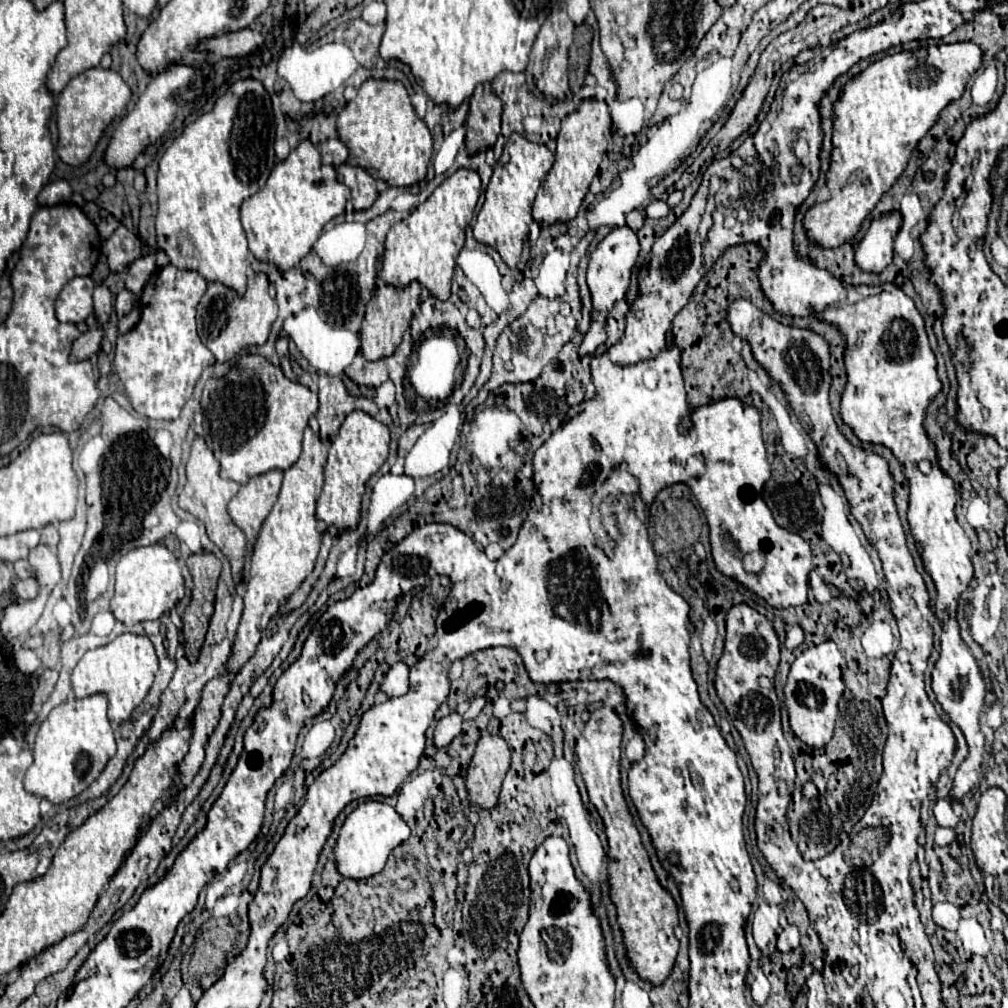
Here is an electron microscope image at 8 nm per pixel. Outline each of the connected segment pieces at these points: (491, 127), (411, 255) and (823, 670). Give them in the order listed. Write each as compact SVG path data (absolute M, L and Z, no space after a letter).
M489 85L475 87L469 101L469 115L465 121L467 153L475 155L495 145L501 129L501 101L489 93Z
M459 169L451 177L447 177L433 195L421 203L411 215L399 223L395 223L385 241L383 265L381 265L381 281L403 289L409 283L417 281L421 287L429 291L429 295L439 301L447 301L451 293L451 277L455 271L455 259L465 243L465 227L473 217L477 199L481 191L481 179L475 171Z
M825 641L801 651L791 665L785 685L785 707L789 711L789 723L793 733L809 747L825 747L833 735L833 725L839 715L837 703L843 695L841 679L841 653L833 641Z

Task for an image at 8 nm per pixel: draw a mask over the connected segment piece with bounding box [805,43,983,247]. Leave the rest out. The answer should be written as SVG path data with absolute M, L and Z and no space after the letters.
M975 43L931 45L927 47L923 57L913 51L885 55L881 61L875 61L861 75L845 85L841 99L835 103L833 155L827 173L827 187L831 189L831 199L827 203L817 203L805 215L805 229L809 239L815 239L815 243L823 247L839 247L857 235L865 217L875 209L879 199L895 185L895 181L905 171L917 143L939 121L941 111L951 101L961 99L961 95L965 93L965 85L981 67L981 63L983 51Z

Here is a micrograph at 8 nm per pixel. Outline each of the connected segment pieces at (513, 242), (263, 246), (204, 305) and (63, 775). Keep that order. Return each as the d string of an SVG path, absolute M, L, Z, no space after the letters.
M513 133L509 141L503 147L503 155L499 157L491 181L487 185L485 203L477 215L477 221L473 225L473 235L479 243L493 247L501 259L515 269L521 257L523 243L529 235L529 225L533 221L531 207L535 201L535 195L545 179L545 175L553 167L553 153L545 145L537 145L521 137L519 133Z
M303 141L289 157L275 165L267 185L259 195L245 199L241 207L241 223L247 233L249 251L255 259L275 265L279 271L289 271L311 251L325 223L345 213L347 187L337 181L333 167L323 167L321 155L311 141Z
M265 273L253 275L247 283L243 297L237 297L235 291L219 283L209 283L207 293L203 295L197 307L197 333L207 349L215 355L217 363L227 363L235 359L243 349L265 345L271 333L271 325L277 317L277 305L269 295L269 281Z
M91 695L87 699L69 699L57 705L41 723L33 747L33 765L25 775L25 791L61 805L83 793L105 769L115 755L115 737L107 719L105 695Z

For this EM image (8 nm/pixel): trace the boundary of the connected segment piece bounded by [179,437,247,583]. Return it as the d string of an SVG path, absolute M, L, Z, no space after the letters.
M195 437L193 445L191 445L191 455L189 455L189 461L187 461L187 483L185 483L185 487L179 495L179 507L183 511L189 511L191 515L195 515L199 521L205 523L209 539L229 559L229 563L233 567L235 583L241 579L243 561L245 561L245 555L247 555L245 535L243 535L243 531L239 531L239 527L235 527L231 523L231 517L227 513L227 505L237 495L237 491L239 491L239 485L235 481L227 481L227 479L219 477L219 461L215 459L213 451L207 447L205 439Z

